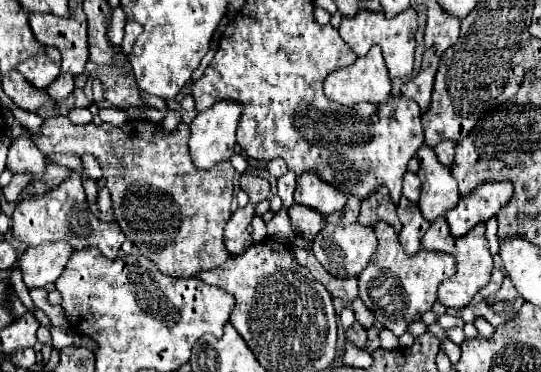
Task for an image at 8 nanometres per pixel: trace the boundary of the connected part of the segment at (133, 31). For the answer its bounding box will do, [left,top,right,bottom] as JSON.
[120,21,142,55]

